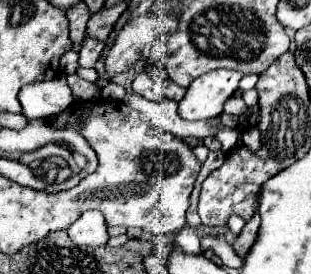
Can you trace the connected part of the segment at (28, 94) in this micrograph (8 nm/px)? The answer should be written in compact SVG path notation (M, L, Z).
M65 76L53 78L49 82L37 82L23 86L19 92L19 102L23 106L23 114L33 118L51 118L67 110L73 102L71 88L65 82Z

